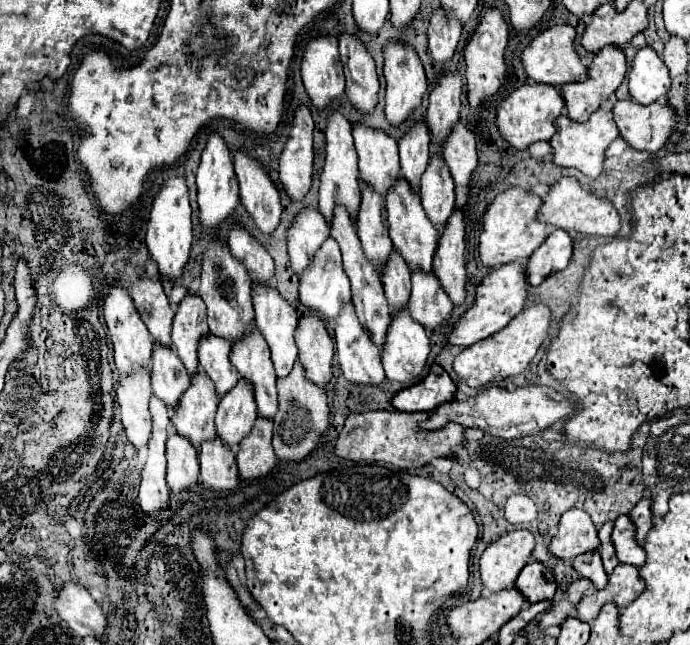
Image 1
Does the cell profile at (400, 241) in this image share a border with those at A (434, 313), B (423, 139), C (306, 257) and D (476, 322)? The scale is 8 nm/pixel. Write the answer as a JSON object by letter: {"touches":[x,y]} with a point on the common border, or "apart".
{"A":{"touches":[422,272]},"B":{"touches":[409,186]},"C":"apart","D":"apart"}

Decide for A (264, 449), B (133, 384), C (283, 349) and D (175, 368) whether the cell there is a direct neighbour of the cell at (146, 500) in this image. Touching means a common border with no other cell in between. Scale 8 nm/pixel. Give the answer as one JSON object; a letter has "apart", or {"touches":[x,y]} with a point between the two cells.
{"A":"apart","B":{"touches":[152,421]},"C":"apart","D":{"touches":[163,402]}}

